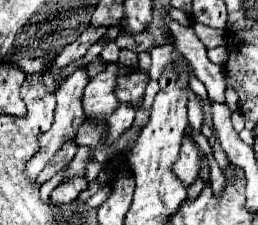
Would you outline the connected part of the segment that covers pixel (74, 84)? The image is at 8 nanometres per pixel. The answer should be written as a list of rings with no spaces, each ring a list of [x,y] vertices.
[[[79,68],[77,72],[71,74],[71,78],[63,80],[59,88],[55,90],[57,96],[57,108],[55,108],[55,122],[49,132],[39,136],[39,146],[41,152],[35,154],[27,162],[27,174],[35,178],[43,166],[49,162],[49,158],[61,148],[61,144],[69,138],[73,138],[79,130],[79,126],[87,120],[83,108],[81,108],[81,98],[83,98],[83,88],[87,86],[89,78],[85,68]]]

